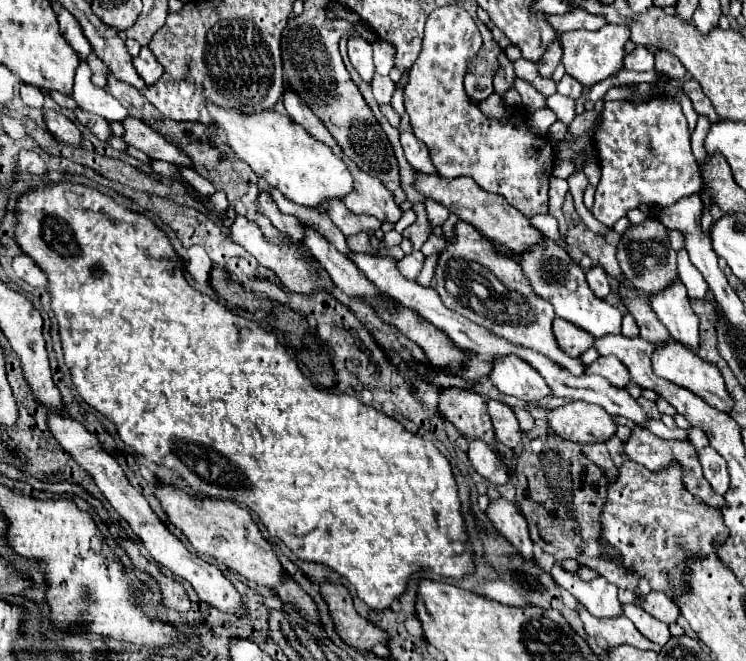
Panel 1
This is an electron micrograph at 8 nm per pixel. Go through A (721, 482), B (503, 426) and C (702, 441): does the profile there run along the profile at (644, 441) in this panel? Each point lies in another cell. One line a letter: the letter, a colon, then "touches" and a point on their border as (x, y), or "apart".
A: touches (705, 476)
B: apart
C: touches (692, 443)

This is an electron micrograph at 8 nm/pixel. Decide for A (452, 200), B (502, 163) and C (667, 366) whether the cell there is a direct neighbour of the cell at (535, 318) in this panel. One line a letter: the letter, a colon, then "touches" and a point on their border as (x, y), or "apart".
A: touches (476, 229)
B: apart
C: apart

